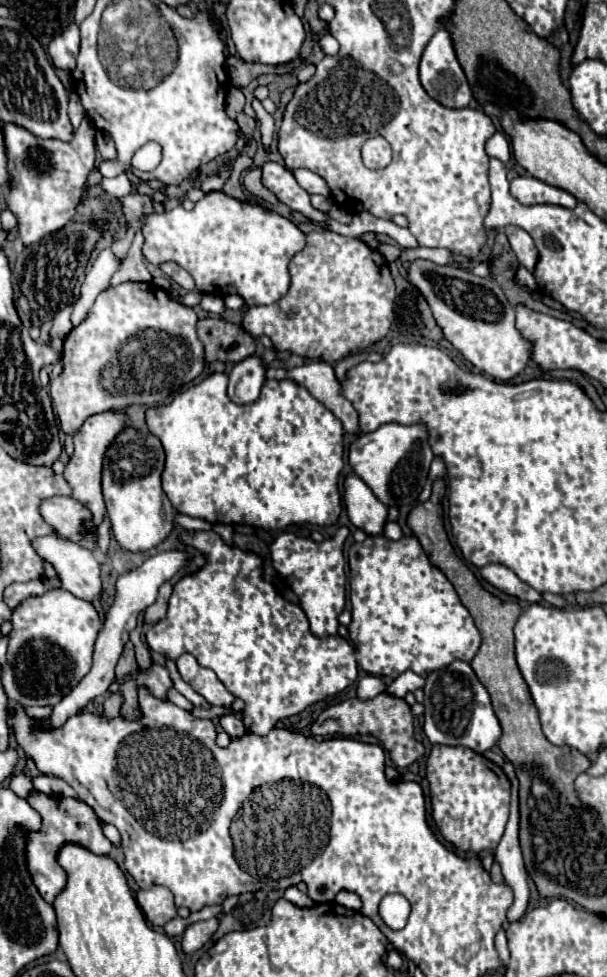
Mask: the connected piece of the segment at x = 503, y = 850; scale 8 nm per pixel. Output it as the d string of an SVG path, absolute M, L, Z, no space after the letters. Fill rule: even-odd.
M514 778L510 783L511 800L508 823L506 823L506 831L502 835L502 841L498 843L494 853L496 853L496 861L502 867L504 885L508 885L514 893L514 903L508 909L508 921L518 921L526 911L530 891L528 891L528 875L524 869L519 842L519 781Z

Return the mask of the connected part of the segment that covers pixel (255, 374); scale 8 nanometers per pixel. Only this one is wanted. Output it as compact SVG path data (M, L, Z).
M248 357L242 363L234 365L230 371L230 383L228 383L228 397L234 403L254 403L260 397L260 391L266 381L266 367L262 359Z

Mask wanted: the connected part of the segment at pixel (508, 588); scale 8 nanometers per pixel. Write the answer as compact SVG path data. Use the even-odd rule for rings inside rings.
M486 565L480 569L480 573L488 583L492 583L502 593L524 599L528 603L540 603L542 601L542 595L536 589L528 587L514 571L510 571L504 565Z

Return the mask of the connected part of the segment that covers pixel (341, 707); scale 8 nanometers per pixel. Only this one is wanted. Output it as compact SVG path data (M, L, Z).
M380 693L378 697L370 701L360 701L360 699L346 699L342 703L330 705L320 713L320 717L312 723L310 727L312 735L374 735L382 747L390 753L392 763L396 767L408 767L412 765L418 757L424 755L424 745L414 739L414 725L412 725L412 713L410 707L406 705L404 699L392 697L390 693Z

